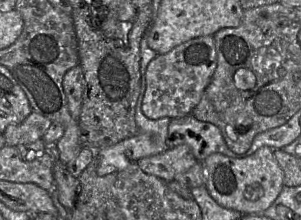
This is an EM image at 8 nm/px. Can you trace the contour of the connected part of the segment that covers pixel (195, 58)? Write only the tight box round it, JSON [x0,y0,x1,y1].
[143,36,217,119]

